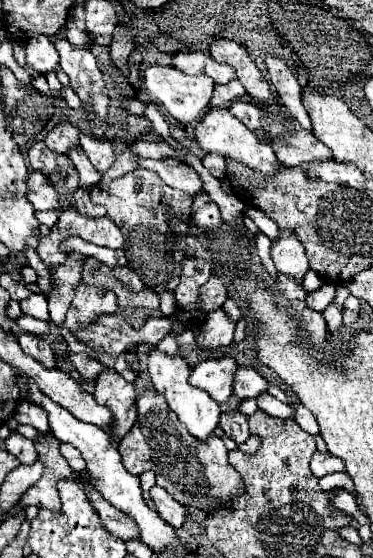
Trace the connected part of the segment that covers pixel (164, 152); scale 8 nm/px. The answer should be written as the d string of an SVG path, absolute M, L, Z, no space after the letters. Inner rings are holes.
M139 140L139 142L133 142L131 144L131 150L135 156L139 158L153 158L153 160L165 160L165 158L173 158L173 160L179 160L179 162L185 162L185 154L181 150L175 150L173 146L169 146L167 142L161 142L161 146L157 142L145 142L145 140Z

